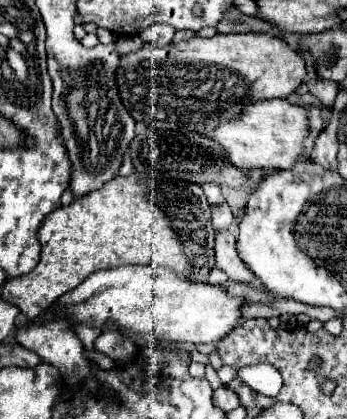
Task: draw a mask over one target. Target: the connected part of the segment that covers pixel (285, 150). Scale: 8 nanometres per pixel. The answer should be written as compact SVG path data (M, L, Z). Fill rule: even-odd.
M285 99L247 103L237 119L221 121L211 133L207 133L207 137L219 143L223 157L239 169L289 169L289 165L297 163L303 153L303 141L307 137L307 109L291 105Z

